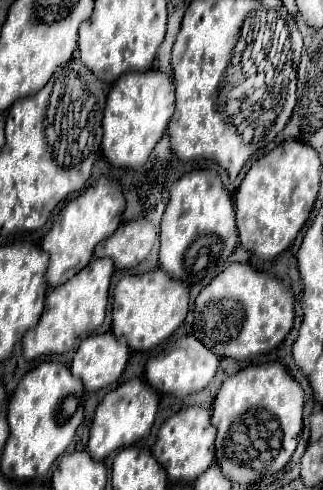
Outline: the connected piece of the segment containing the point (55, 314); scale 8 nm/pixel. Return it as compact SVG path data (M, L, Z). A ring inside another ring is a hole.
M92 258L82 272L70 278L70 282L52 288L46 296L46 308L42 312L42 320L22 338L24 358L34 360L48 354L66 354L74 348L78 338L102 326L108 306L108 288L112 274L114 274L114 262L110 258Z

